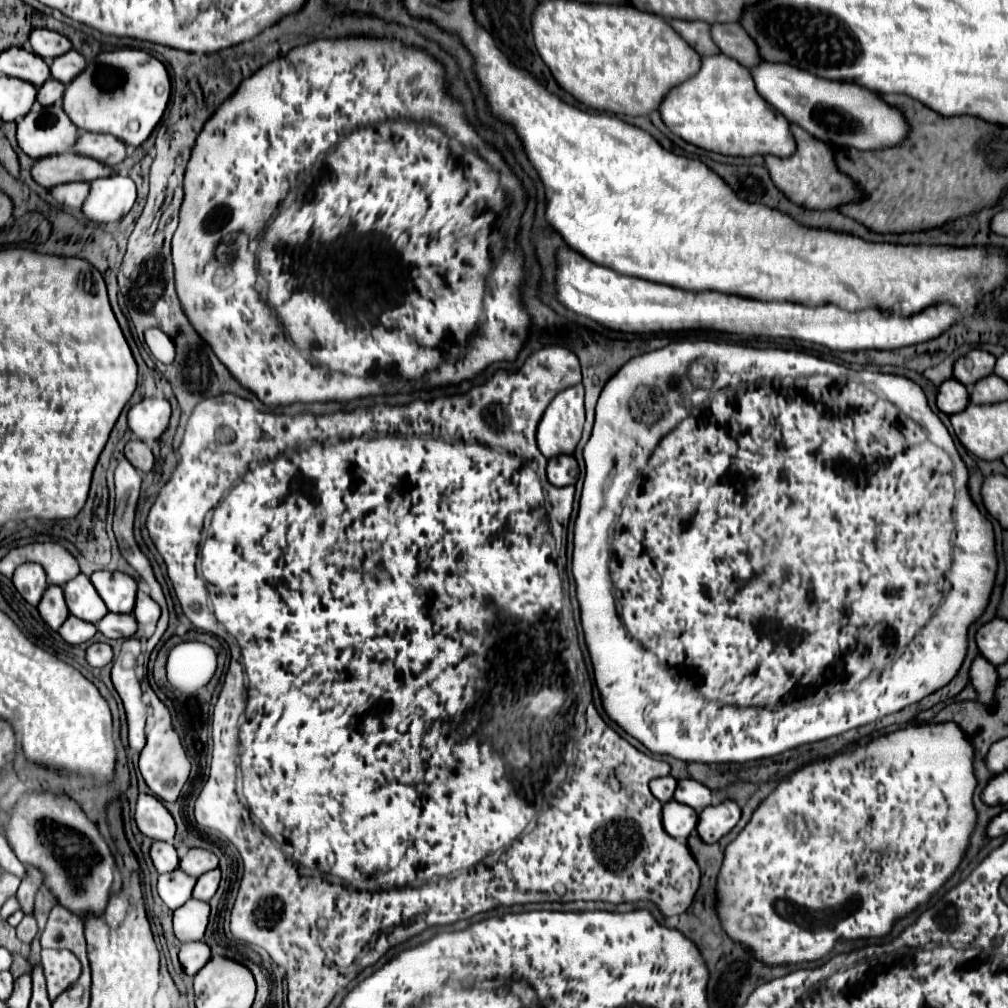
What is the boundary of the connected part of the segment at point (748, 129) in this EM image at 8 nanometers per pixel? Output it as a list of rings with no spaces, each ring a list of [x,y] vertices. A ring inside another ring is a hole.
[[[722,53],[702,57],[700,71],[692,79],[672,89],[670,97],[664,97],[660,115],[672,133],[706,151],[732,157],[790,157],[796,151],[796,141],[788,119],[762,99],[762,95],[756,91],[750,69]]]

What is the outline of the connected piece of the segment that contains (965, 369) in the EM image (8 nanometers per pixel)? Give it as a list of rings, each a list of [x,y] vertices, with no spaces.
[[[970,351],[968,355],[960,357],[954,365],[954,379],[958,379],[968,389],[980,381],[982,377],[988,377],[994,373],[996,357],[986,351]]]

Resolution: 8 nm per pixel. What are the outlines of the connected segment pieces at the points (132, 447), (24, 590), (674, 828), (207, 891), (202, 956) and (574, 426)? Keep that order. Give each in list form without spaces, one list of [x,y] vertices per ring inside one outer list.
[[[132,439],[126,443],[126,449],[124,449],[124,455],[126,459],[142,473],[148,473],[152,467],[154,467],[154,457],[152,457],[152,451],[146,443],[138,441],[138,439]]]
[[[26,563],[20,565],[14,571],[12,577],[14,587],[18,589],[18,593],[30,603],[30,605],[38,605],[38,601],[42,599],[42,593],[46,591],[48,583],[46,583],[46,573],[42,569],[42,565],[34,565],[34,563]]]
[[[672,799],[662,809],[662,823],[668,835],[676,839],[686,839],[698,823],[698,813],[688,805],[682,805]]]
[[[212,869],[212,871],[204,873],[198,879],[192,897],[194,899],[200,899],[200,901],[210,901],[212,895],[216,893],[216,889],[218,889],[218,883],[220,883],[220,869]]]
[[[204,941],[182,943],[180,947],[180,963],[188,975],[196,975],[206,961],[210,961],[210,947]]]
[[[574,385],[560,391],[548,405],[538,431],[538,449],[546,459],[556,455],[572,455],[584,425],[584,387]]]

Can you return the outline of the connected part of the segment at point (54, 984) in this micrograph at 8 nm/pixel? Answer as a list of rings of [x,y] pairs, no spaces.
[[[42,951],[42,967],[48,983],[48,999],[54,1001],[80,975],[80,961],[70,951]]]

